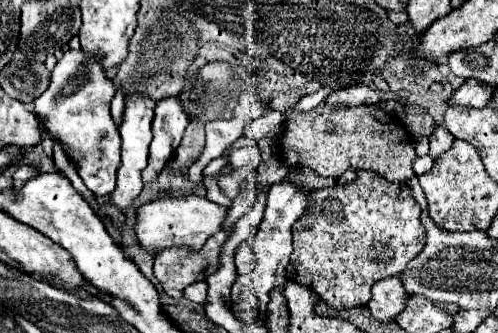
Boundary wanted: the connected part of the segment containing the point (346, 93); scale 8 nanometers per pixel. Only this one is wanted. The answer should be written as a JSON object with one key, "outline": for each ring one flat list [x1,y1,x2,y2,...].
{"outline":[[353,85,335,91,327,101,327,105,377,105,381,103,377,93,369,93,367,85]]}

